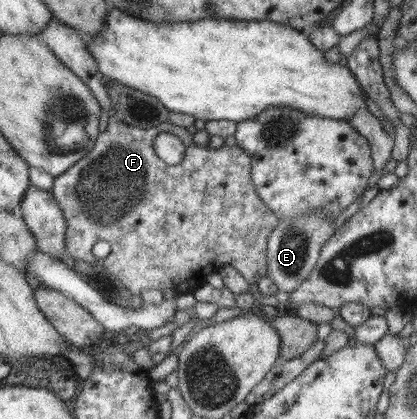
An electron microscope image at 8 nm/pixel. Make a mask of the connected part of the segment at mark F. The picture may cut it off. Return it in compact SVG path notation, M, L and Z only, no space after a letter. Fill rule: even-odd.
M54 18L47 22L47 26L38 36L61 64L89 87L99 106L105 108L108 114L105 132L98 134L85 156L54 177L50 189L65 219L65 251L73 260L83 260L91 265L107 268L133 295L139 295L139 292L149 288L155 288L159 292L172 290L177 295L193 293L195 287L206 283L205 278L208 275L217 272L224 265L231 265L248 283L265 277L267 236L277 224L278 217L265 207L255 192L250 178L249 155L237 144L219 148L196 146L191 139L192 134L169 122L161 124L160 129L175 134L183 141L185 156L182 164L165 164L153 148L153 139L159 130L133 128L115 116L109 96L105 93L108 80L97 69L96 60L85 47L84 36ZM99 240L107 241L110 248L108 255L102 259L93 257L91 253L91 247Z

